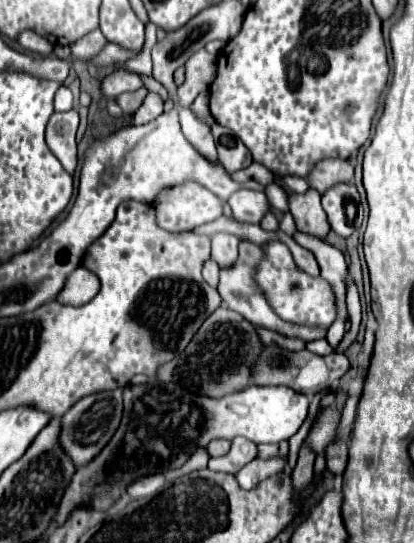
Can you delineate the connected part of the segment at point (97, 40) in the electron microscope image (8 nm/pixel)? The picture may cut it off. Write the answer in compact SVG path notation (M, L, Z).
M100 29L92 31L82 39L70 45L72 54L80 61L86 61L90 57L97 55L108 41L103 36Z

